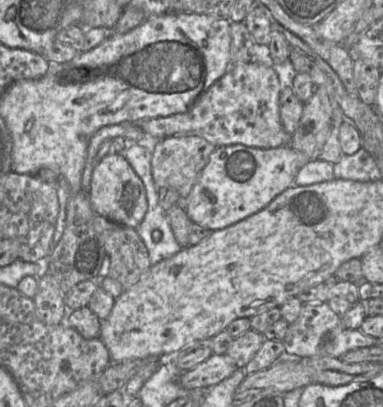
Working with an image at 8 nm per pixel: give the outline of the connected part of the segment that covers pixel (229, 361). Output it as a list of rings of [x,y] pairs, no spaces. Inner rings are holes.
[[[212,354],[207,360],[195,367],[183,371],[179,376],[179,384],[187,389],[209,389],[237,369],[234,360],[225,354]]]

